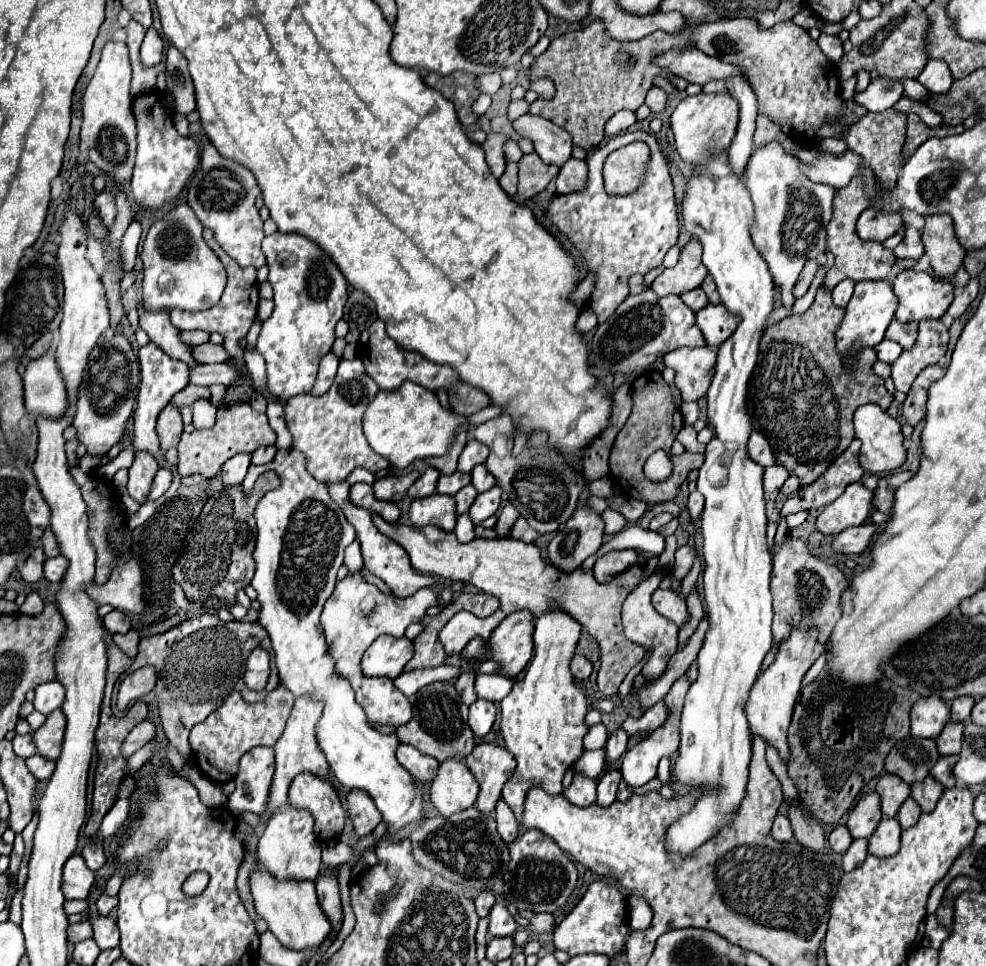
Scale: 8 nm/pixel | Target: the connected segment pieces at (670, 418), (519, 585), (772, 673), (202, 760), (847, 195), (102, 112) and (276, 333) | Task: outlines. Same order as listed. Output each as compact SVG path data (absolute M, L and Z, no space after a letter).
M650 369L650 371L646 371L646 373L642 373L640 377L634 379L634 383L632 383L632 401L634 401L632 413L630 413L626 425L622 427L622 431L618 433L616 445L614 445L612 455L610 455L610 473L616 479L616 483L622 487L622 491L626 495L634 497L634 499L640 499L648 505L656 505L656 503L662 503L662 501L672 501L676 497L678 487L688 477L688 473L692 469L698 469L704 463L704 455L694 455L694 453L684 453L684 455L678 455L678 457L670 455L670 459L674 463L672 475L662 483L646 479L644 471L642 471L644 461L658 449L670 453L670 447L672 447L678 431L684 425L684 419L682 419L680 409L672 403L672 393L670 393L668 383L662 379L660 371L656 371L656 369Z
M376 513L372 515L372 521L380 533L394 539L406 549L412 567L418 573L440 575L452 581L466 581L476 589L480 589L482 593L490 593L500 599L500 609L488 617L488 625L486 619L480 619L467 611L458 612L444 625L444 629L440 631L440 641L444 643L448 655L460 653L468 645L468 641L472 641L474 637L482 637L486 643L486 659L490 659L488 639L504 617L520 609L530 609L534 617L540 617L550 607L568 611L598 641L602 653L602 665L598 671L600 693L608 693L608 695L618 693L618 687L624 681L624 677L630 673L630 669L636 663L640 663L640 659L646 653L642 645L626 639L620 621L620 607L624 599L632 589L638 587L638 583L646 579L646 569L642 565L634 565L626 569L624 573L616 575L610 583L598 583L590 569L584 571L582 567L578 567L572 573L564 573L558 571L558 567L552 567L552 563L548 561L542 563L542 555L536 545L524 543L514 537L472 539L468 543L460 543L454 533L444 535L444 531L440 531L438 527L408 527L400 523L390 525Z
M792 627L790 637L780 643L780 649L778 649L774 663L756 679L754 687L750 689L748 701L746 701L746 717L750 723L752 735L762 737L766 741L766 745L776 747L778 755L784 763L788 763L788 759L790 759L788 727L790 727L790 719L792 719L792 711L794 711L794 703L796 703L796 697L800 691L802 677L810 669L810 665L814 663L812 659L818 653L822 653L820 643L816 639L818 639L816 629L802 631L798 627Z
M282 685L276 691L268 693L264 701L254 705L246 705L240 693L228 695L228 699L224 699L224 703L216 711L212 711L212 715L208 715L208 719L198 723L190 731L190 745L202 775L210 777L216 783L232 781L238 771L238 761L246 751L250 751L256 745L272 747L278 741L290 717L292 705L294 705L294 695Z
M856 175L856 179L852 179L852 183L848 187L836 191L836 199L832 203L832 223L828 223L828 227L826 227L826 235L828 235L826 251L834 255L834 265L826 273L826 279L824 279L828 289L834 289L836 283L840 283L842 279L852 279L852 281L880 281L880 279L888 279L890 269L896 263L894 253L890 249L882 247L882 243L862 241L856 235L856 221L858 221L860 213L864 209L874 206L874 199L864 191L862 175Z
M108 41L102 49L100 63L82 99L84 121L82 121L80 141L88 145L90 161L100 171L112 175L118 183L124 183L132 177L132 167L136 157L136 119L132 115L130 79L132 79L132 69L130 69L126 43Z
M272 233L262 241L262 251L266 255L266 265L270 269L268 281L272 283L274 289L274 313L270 319L262 323L262 331L256 343L258 353L266 359L266 377L268 377L268 391L274 397L280 399L290 399L300 393L312 393L316 375L318 375L318 359L320 353L322 357L332 349L334 343L334 327L342 319L342 309L348 299L348 283L330 259L314 241L308 241L308 237L298 235L298 233Z

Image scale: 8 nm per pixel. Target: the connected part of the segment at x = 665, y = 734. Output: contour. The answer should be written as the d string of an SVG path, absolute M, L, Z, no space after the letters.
M669 715L662 727L652 731L644 741L632 747L622 759L622 777L628 787L636 789L656 777L662 757L672 757L678 751L680 716Z

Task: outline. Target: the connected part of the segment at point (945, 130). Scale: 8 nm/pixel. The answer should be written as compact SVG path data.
M908 115L908 137L902 147L902 159L908 159L928 137L944 137L944 135L962 133L962 131L964 131L964 125L928 127L926 123L922 123L922 119L918 115Z

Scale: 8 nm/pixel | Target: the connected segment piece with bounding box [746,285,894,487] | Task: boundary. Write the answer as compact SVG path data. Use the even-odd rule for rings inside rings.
M820 285L816 299L806 313L786 317L764 331L760 341L758 365L748 383L750 397L746 399L746 405L750 411L752 429L760 431L770 441L776 455L776 465L782 465L790 475L796 475L802 487L814 483L818 475L824 473L836 461L836 457L840 457L846 451L846 447L852 443L852 437L854 437L852 415L860 405L876 403L886 411L894 399L892 395L888 395L884 387L884 379L872 373L872 365L876 363L874 349L870 347L860 349L854 371L848 373L844 369L842 359L836 353L836 345L834 345L834 331L842 319L844 319L844 309L838 309L832 303L830 293L824 289L824 285Z

